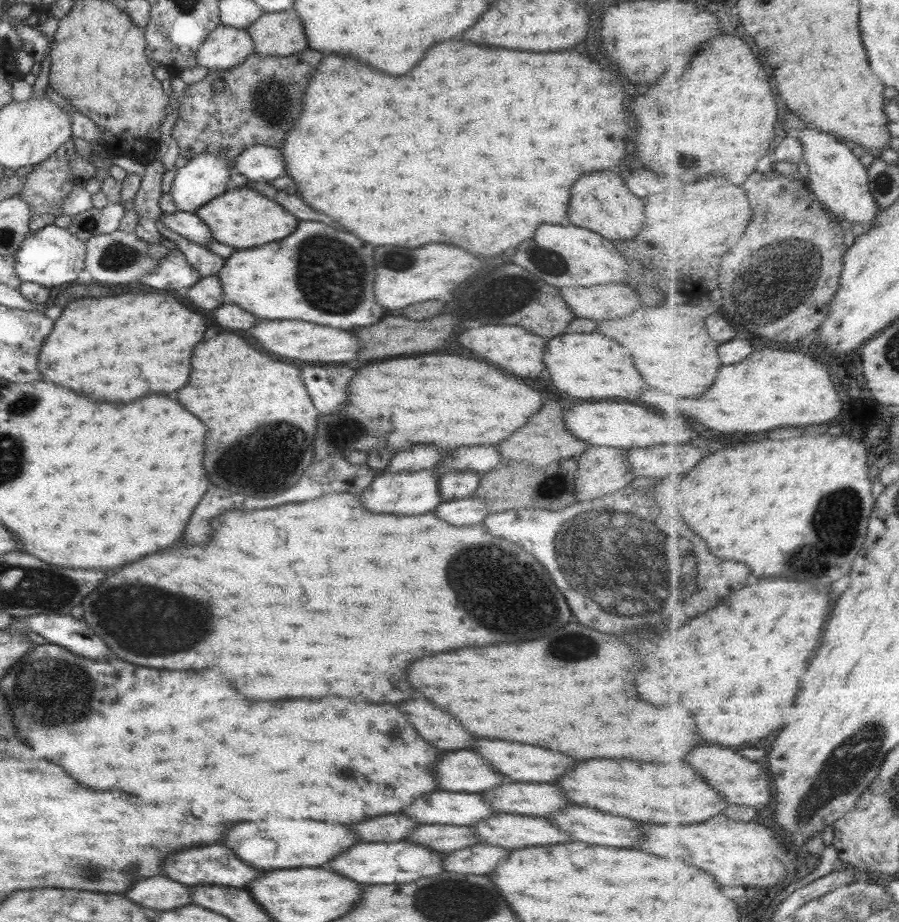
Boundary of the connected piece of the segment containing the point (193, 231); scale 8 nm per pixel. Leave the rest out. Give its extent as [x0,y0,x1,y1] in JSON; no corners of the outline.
[158,211,213,247]

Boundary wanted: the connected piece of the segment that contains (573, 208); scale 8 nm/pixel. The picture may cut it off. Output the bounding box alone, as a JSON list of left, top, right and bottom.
[567,172,645,242]

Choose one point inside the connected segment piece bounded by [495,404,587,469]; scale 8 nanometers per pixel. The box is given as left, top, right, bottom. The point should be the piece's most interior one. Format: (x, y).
(529, 446)

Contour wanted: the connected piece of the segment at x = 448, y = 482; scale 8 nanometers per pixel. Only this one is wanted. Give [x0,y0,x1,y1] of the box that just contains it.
[438,472,479,501]

